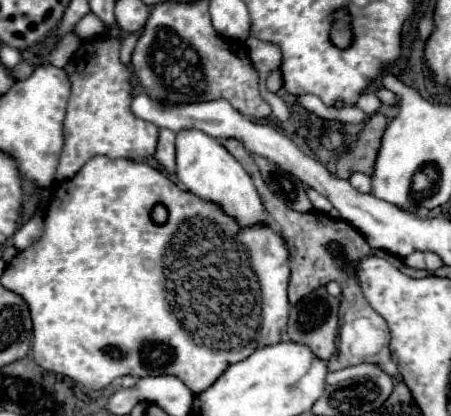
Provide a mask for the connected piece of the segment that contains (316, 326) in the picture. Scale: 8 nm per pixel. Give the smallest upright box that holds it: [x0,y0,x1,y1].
[286,286,340,360]

